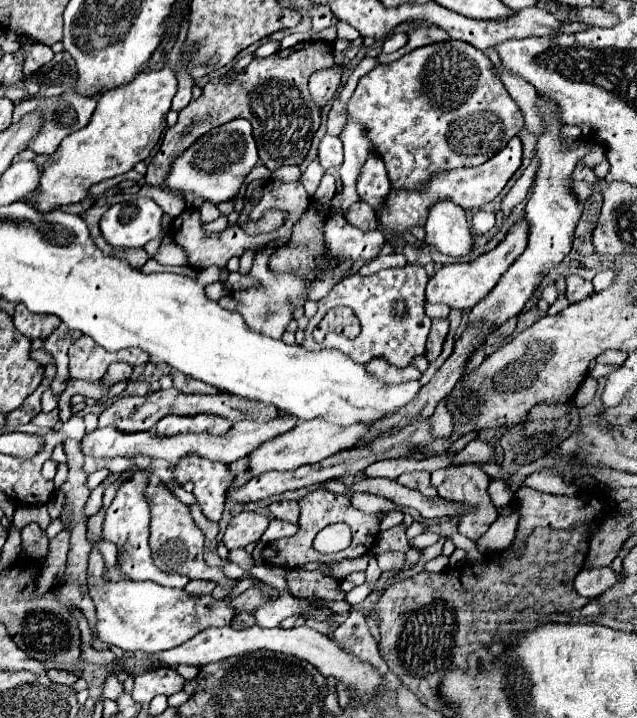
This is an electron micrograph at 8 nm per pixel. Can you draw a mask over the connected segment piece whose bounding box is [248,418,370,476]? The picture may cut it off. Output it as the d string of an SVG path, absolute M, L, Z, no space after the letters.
M316 418L310 422L300 422L300 424L296 424L296 428L292 428L292 432L280 434L280 436L276 436L276 440L268 440L268 444L262 444L252 454L248 454L248 464L250 464L248 470L252 472L252 476L260 476L270 470L282 472L282 470L296 470L306 464L316 464L340 450L352 448L358 442L358 438L362 438L368 430L370 430L368 424L352 424L348 428L338 428L334 424L328 424L322 418Z

